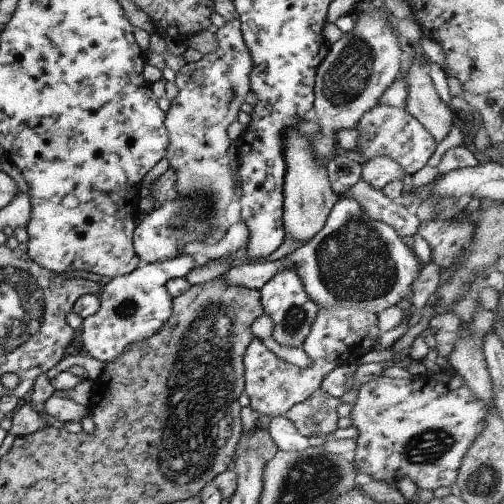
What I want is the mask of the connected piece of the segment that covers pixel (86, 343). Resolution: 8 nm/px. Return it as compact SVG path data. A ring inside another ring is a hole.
M177 255L167 260L140 263L129 274L116 276L101 283L98 294L99 309L81 322L81 346L87 355L107 363L125 353L129 346L153 336L171 316L172 297L165 290L165 282L187 276L193 268L201 266L189 255Z

